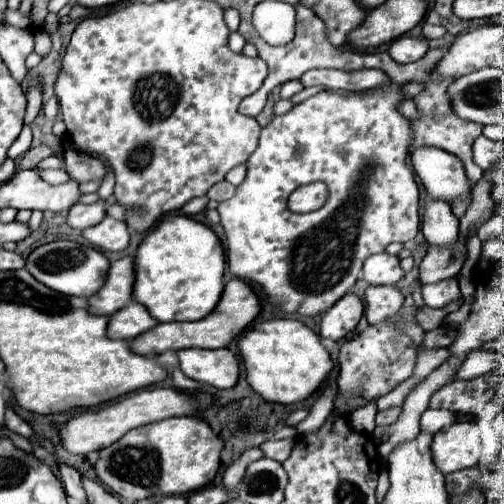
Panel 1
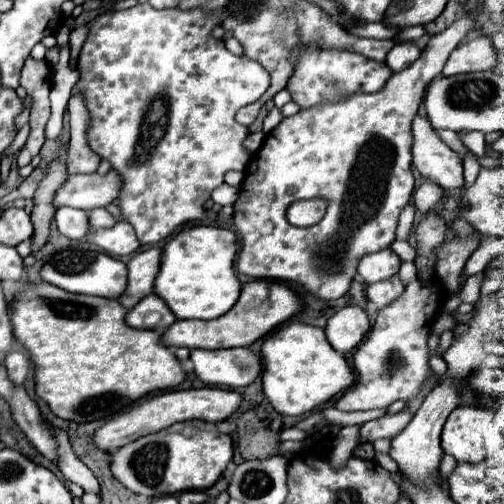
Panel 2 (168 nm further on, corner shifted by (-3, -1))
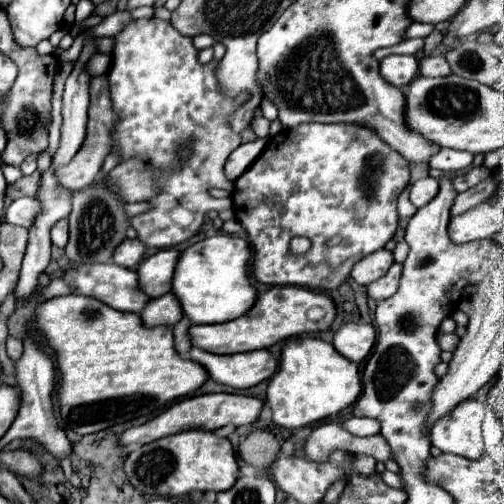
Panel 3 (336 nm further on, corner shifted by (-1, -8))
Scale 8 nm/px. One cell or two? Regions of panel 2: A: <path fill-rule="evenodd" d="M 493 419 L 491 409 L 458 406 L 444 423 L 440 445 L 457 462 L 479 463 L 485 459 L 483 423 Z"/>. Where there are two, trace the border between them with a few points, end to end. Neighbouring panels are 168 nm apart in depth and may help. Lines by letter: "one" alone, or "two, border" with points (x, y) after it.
A: one

